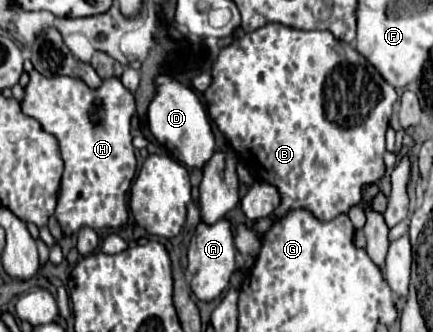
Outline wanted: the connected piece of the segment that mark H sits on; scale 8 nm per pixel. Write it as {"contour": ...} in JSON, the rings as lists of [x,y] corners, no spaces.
{"contour":[[[34,70],[24,88],[22,112],[36,118],[46,132],[58,138],[66,168],[54,216],[64,236],[76,234],[82,226],[94,230],[122,228],[128,222],[126,190],[130,190],[136,174],[136,154],[130,134],[130,122],[136,114],[134,92],[118,78],[106,78],[98,88],[88,88],[78,78],[46,78]]]}

